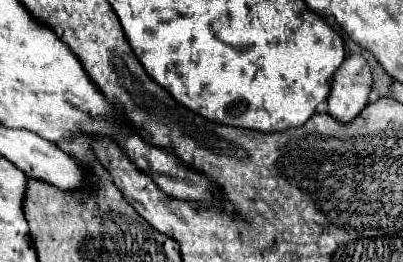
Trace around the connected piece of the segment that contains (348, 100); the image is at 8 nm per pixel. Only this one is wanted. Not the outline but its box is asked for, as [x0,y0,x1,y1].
[328,54,372,122]

